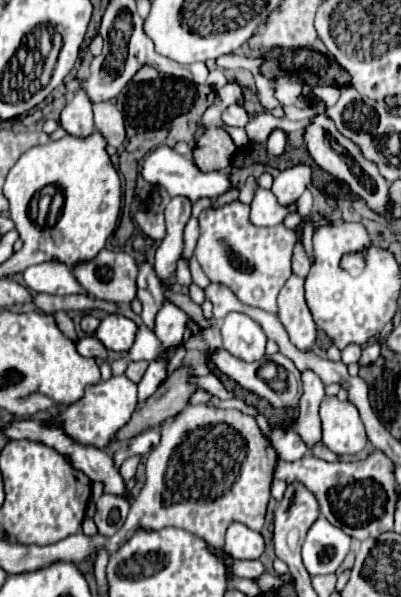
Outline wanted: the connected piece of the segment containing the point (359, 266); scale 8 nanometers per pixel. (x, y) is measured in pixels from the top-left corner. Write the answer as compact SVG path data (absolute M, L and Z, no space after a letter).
M347 254L347 256L341 260L341 266L343 266L345 270L359 272L359 270L363 270L363 256L361 256L361 254Z

